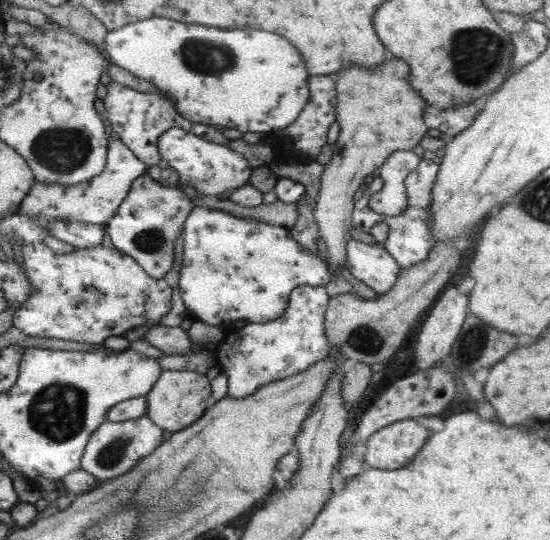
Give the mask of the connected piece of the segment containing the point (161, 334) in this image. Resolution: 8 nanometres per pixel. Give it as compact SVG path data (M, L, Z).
M161 324L150 328L142 339L165 354L185 355L191 351L193 344L191 333L180 326L168 327Z

